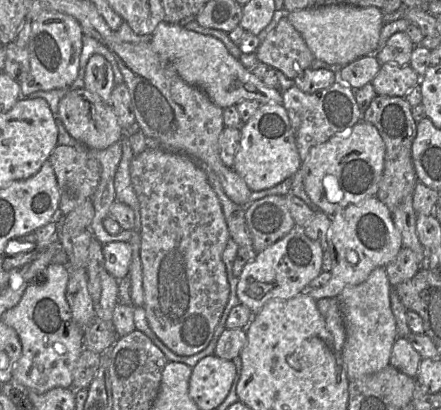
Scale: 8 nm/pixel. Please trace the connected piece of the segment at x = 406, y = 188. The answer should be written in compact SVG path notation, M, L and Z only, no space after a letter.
M377 95L362 113L362 120L377 128L385 144L384 168L376 197L391 213L407 195L413 195L418 182L411 155L412 143L417 134L417 122L411 112L412 107L404 97Z

